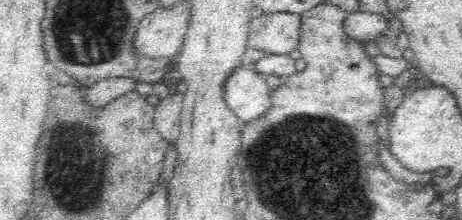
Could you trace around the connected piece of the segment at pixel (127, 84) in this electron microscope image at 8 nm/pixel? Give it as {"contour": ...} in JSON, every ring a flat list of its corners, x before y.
{"contour":[[115,77,97,81,85,87,84,102,93,108,104,107,113,99,134,90,135,80,129,77]]}

